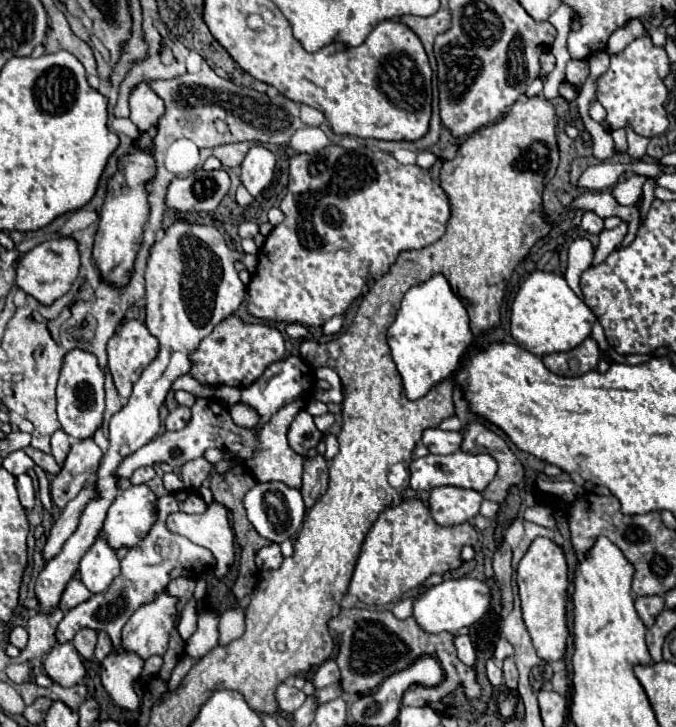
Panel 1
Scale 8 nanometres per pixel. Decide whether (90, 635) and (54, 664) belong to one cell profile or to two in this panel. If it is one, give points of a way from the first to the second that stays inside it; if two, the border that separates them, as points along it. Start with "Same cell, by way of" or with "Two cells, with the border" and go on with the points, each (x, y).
Two cells, with the border (71, 641), (71, 644), (73, 644), (73, 646), (77, 649), (77, 652), (79, 652), (79, 654), (82, 656), (82, 659), (84, 659), (86, 662)

